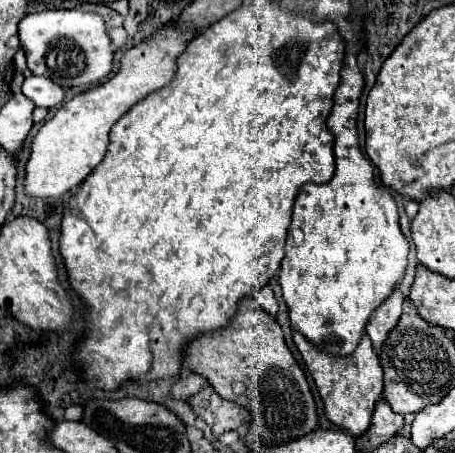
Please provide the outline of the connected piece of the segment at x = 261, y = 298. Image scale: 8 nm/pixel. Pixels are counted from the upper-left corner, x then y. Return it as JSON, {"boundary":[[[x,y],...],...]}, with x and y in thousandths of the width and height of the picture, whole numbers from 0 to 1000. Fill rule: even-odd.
{"boundary":[[[580,629],[556,658],[589,695],[607,700],[607,691],[611,691],[611,669],[607,669],[607,660],[602,660],[602,647],[598,647],[598,634],[593,634],[593,629]]]}

